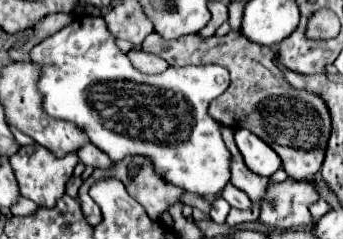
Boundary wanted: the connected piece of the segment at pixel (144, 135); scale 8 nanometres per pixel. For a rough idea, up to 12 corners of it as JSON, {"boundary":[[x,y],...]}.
{"boundary":[[99,16],[39,42],[45,112],[217,196],[223,66],[141,74]]}

